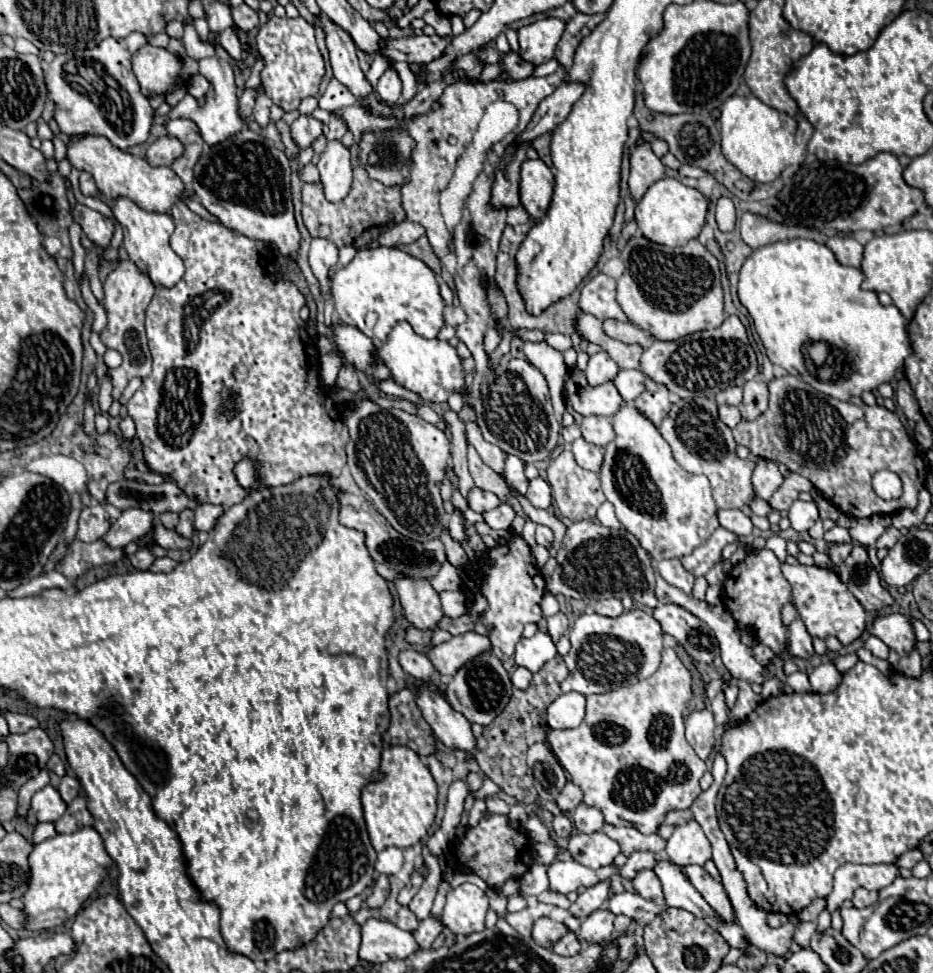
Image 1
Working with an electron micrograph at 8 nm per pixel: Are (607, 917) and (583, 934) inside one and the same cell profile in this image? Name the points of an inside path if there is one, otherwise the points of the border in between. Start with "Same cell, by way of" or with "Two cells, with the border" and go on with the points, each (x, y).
Same cell, by way of (596, 922)

